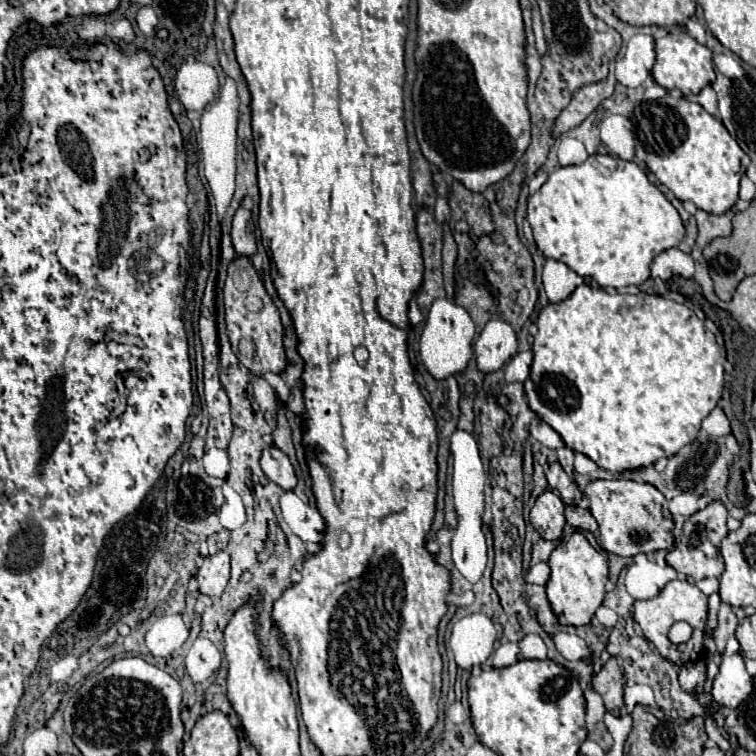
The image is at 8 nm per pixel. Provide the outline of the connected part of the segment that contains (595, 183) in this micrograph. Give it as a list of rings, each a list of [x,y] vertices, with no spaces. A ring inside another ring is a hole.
[[[599,153],[589,155],[589,159],[581,165],[559,167],[557,171],[553,171],[545,185],[529,197],[527,221],[531,223],[535,243],[539,243],[539,249],[545,257],[563,261],[577,275],[587,277],[601,287],[613,289],[621,289],[627,285],[639,287],[649,279],[651,261],[659,253],[677,247],[685,237],[685,227],[677,209],[647,179],[645,171],[637,163]]]

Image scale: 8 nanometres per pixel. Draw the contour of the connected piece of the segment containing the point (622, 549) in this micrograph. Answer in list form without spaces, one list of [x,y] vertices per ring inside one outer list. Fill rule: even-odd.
[[[627,479],[594,480],[583,493],[591,501],[589,511],[599,523],[599,545],[607,553],[635,557],[637,553],[647,555],[673,545],[673,517],[657,487]]]

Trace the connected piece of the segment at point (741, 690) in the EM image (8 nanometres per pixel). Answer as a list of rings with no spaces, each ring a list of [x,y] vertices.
[[[739,653],[727,657],[719,655],[719,673],[713,679],[713,699],[729,709],[739,707],[753,691],[753,677],[745,669],[745,661]]]

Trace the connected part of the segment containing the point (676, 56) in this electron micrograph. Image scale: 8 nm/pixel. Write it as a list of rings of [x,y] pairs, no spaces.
[[[687,31],[679,33],[667,33],[665,37],[655,41],[655,51],[657,51],[657,61],[651,69],[653,79],[665,87],[667,91],[681,91],[685,97],[687,95],[697,95],[703,87],[715,81],[715,71],[713,71],[713,61],[711,61],[711,51],[705,45],[699,45]]]

